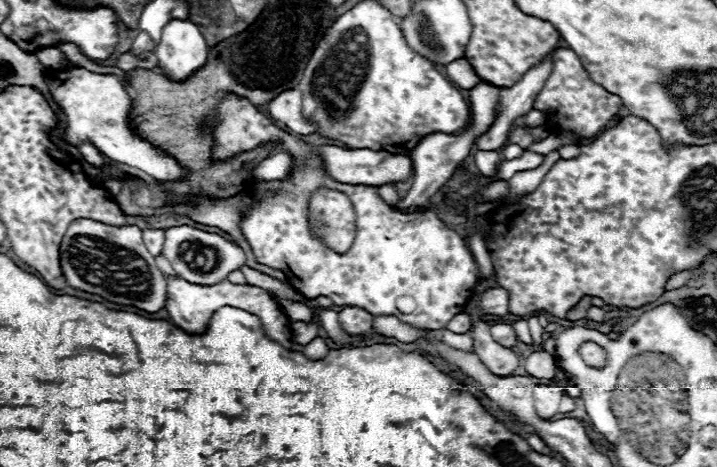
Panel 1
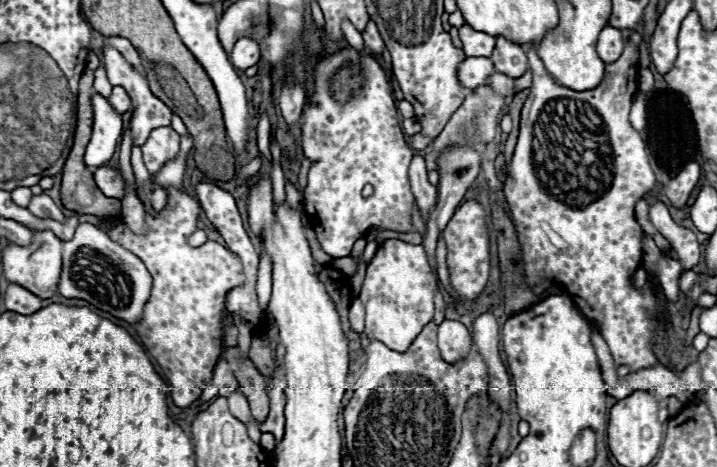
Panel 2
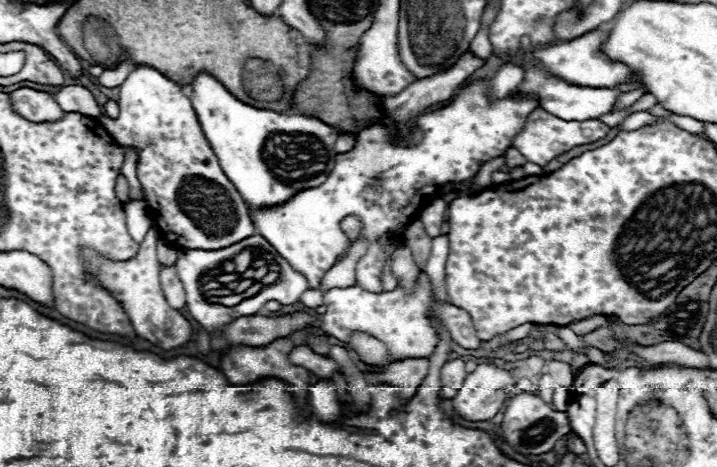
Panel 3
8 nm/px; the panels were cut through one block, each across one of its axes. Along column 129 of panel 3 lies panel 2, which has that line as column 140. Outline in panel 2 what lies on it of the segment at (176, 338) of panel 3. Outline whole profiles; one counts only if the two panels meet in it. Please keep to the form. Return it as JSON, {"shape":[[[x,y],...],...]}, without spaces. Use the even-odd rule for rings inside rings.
{"shape":[[[80,224],[74,236],[62,242],[62,272],[58,282],[58,292],[62,296],[86,300],[96,308],[134,324],[142,316],[144,304],[150,298],[150,288],[152,276],[144,262],[126,248],[114,244],[94,224]]]}

